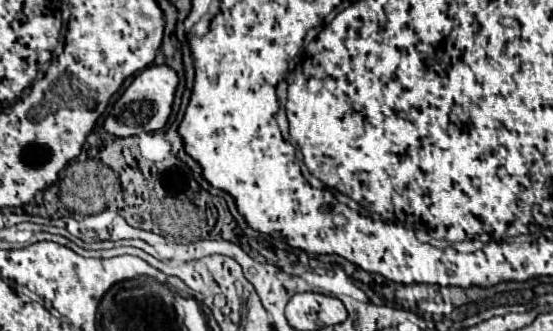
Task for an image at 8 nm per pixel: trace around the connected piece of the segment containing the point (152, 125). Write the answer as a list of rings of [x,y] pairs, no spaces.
[[[167,64],[147,66],[145,70],[141,70],[135,76],[131,86],[113,104],[113,108],[111,108],[111,112],[105,120],[105,130],[113,136],[135,136],[135,134],[141,134],[141,132],[161,130],[171,116],[177,86],[179,86],[179,76]]]

